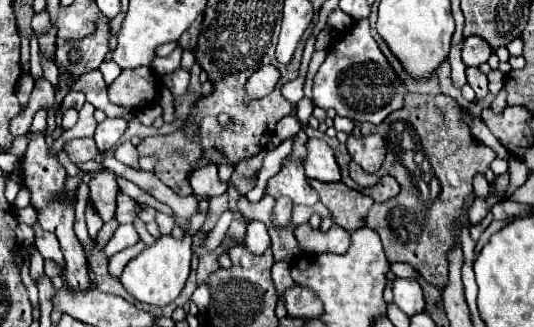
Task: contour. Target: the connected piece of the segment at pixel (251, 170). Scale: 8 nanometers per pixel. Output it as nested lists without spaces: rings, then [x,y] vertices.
[[[264,149],[251,159],[241,161],[232,173],[229,181],[235,185],[242,195],[246,195],[255,185],[257,176],[262,168],[263,160],[268,153],[268,149]]]

